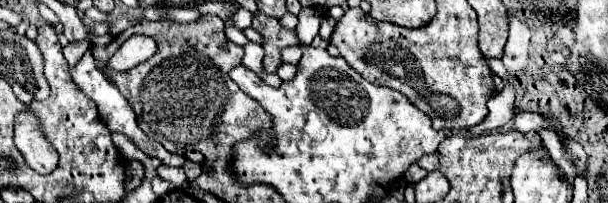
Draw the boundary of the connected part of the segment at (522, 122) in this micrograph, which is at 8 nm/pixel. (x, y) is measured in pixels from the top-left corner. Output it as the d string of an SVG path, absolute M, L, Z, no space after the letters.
M520 111L514 115L514 127L522 133L528 133L528 131L540 131L540 129L552 129L542 115L538 113L530 113L530 111Z

